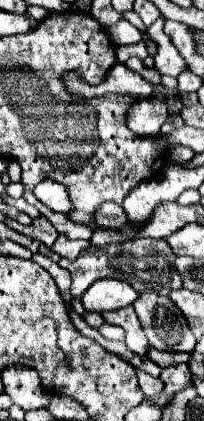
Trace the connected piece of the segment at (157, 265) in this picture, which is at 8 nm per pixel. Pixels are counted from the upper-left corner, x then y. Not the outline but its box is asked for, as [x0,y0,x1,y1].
[59,239,183,297]

